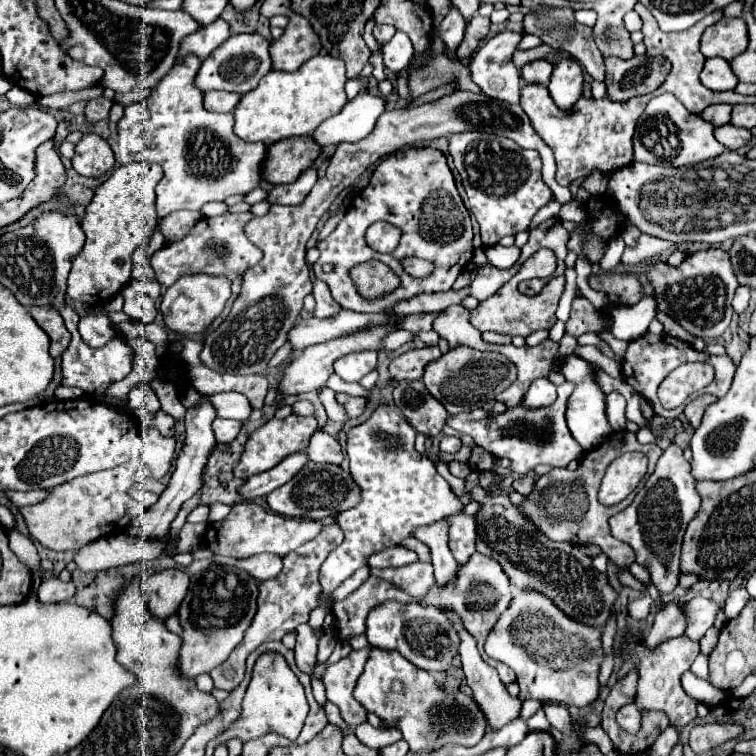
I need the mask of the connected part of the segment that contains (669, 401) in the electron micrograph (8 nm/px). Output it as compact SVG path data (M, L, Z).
M686 363L674 369L658 387L658 399L666 409L676 409L692 393L704 389L714 379L714 369L708 363Z

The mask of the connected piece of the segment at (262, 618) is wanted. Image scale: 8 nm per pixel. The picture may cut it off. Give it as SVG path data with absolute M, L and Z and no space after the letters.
M336 523L324 527L324 531L316 539L300 545L296 551L290 551L288 555L282 557L284 567L276 577L272 577L268 581L262 581L258 585L258 591L260 591L260 595L258 595L258 611L256 611L254 621L248 627L242 643L232 651L232 655L220 667L210 671L210 677L214 679L216 689L232 691L234 687L238 687L240 681L244 679L246 659L256 647L260 647L262 643L268 643L268 641L282 641L282 637L286 633L294 631L302 623L308 623L308 615L316 607L320 607L322 603L322 585L318 581L320 565L324 563L326 555L330 555L330 551L342 543L342 539L344 539L342 529Z

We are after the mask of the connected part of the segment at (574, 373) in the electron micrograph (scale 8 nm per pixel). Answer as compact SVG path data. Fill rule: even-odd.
M566 357L566 363L562 363L562 373L568 381L576 381L576 389L568 399L568 409L566 409L566 421L568 421L568 429L572 433L572 437L582 445L584 451L600 445L604 439L608 439L608 435L612 433L612 427L606 421L606 413L604 413L604 393L600 391L600 387L596 385L594 377L592 377L592 369L590 365L580 359L580 357Z

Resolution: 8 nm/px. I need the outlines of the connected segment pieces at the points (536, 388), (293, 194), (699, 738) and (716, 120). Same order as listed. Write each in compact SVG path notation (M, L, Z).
M536 379L522 399L522 407L550 407L556 399L556 387L548 379Z
M308 169L292 185L274 185L268 193L268 201L280 203L280 205L300 205L316 181L318 181L316 171Z
M700 725L694 727L690 733L690 747L694 753L704 753L712 747L722 745L728 739L734 739L742 733L742 729L736 725Z
M726 103L710 105L702 111L702 117L706 121L710 121L714 127L720 127L720 125L726 125L730 121L730 111L732 111L732 105L726 105Z

